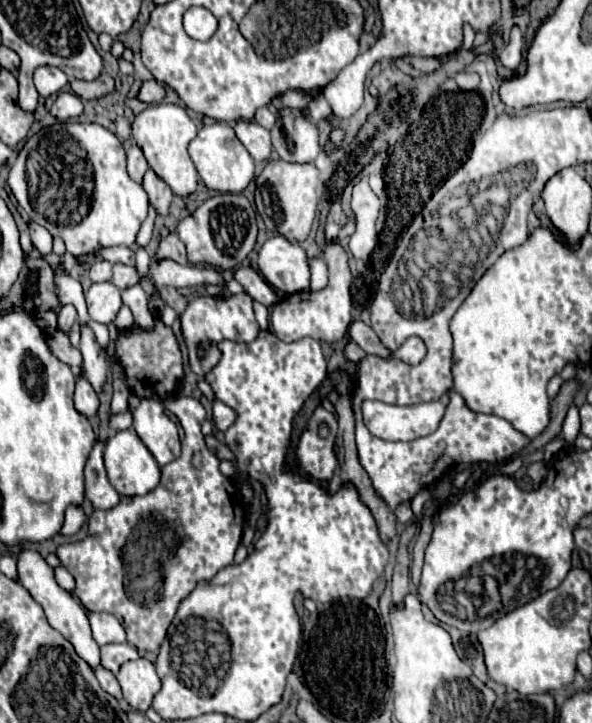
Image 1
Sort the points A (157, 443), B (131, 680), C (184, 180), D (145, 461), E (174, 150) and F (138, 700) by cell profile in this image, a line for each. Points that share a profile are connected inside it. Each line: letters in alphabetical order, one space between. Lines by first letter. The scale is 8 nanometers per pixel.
A
B F
C E
D

